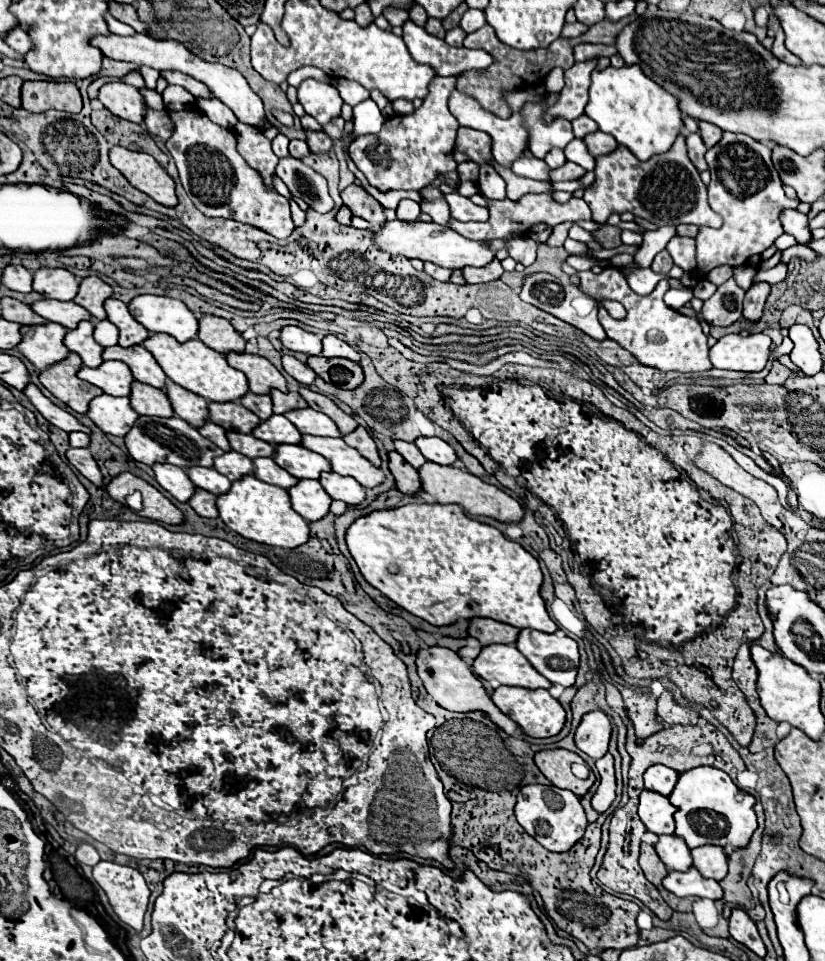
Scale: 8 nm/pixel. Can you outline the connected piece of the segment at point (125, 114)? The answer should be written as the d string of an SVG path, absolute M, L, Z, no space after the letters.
M122 81L116 83L106 83L100 89L100 97L98 97L104 107L114 113L120 119L132 121L132 123L142 123L144 121L144 113L146 113L146 101L142 97L142 93Z

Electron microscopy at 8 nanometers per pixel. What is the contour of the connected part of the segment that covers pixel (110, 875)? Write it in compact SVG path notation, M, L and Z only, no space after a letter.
M100 861L92 873L96 883L108 895L114 913L132 929L142 931L142 919L150 899L150 889L142 873L134 867L116 865L112 861Z

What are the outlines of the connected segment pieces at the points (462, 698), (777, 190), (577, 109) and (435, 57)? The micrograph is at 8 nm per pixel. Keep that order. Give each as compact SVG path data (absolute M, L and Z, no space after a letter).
M424 647L418 651L420 655L416 655L416 665L418 665L418 675L424 683L424 689L428 691L428 695L444 709L454 711L454 713L470 713L470 711L480 711L484 713L498 729L502 729L506 735L510 737L518 737L522 731L518 729L518 725L508 719L506 715L502 715L496 705L490 701L484 685L480 683L480 679L468 669L468 665L458 657L458 653L444 649L444 647Z
M724 133L722 141L708 149L706 161L712 173L712 181L708 185L708 205L724 217L724 225L720 229L700 229L696 237L696 279L702 279L720 265L746 265L752 255L764 253L784 233L780 213L784 209L796 209L800 201L784 195L782 181L770 155L772 151L766 145L742 133Z
M596 59L574 63L572 69L566 71L566 85L558 95L558 101L546 109L544 121L552 123L552 119L576 119L584 115L584 107L588 103L588 83L590 73L596 67Z
M412 21L404 23L402 39L414 61L434 67L434 71L442 77L460 75L468 69L486 69L492 65L492 57L486 51L450 47L446 41L426 33L424 27L414 25Z

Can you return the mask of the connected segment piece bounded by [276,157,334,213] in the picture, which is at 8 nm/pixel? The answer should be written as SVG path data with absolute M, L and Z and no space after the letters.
M280 159L276 175L286 183L290 195L302 199L310 209L318 213L330 213L334 209L334 201L328 195L326 179L312 167L304 165L300 159Z

